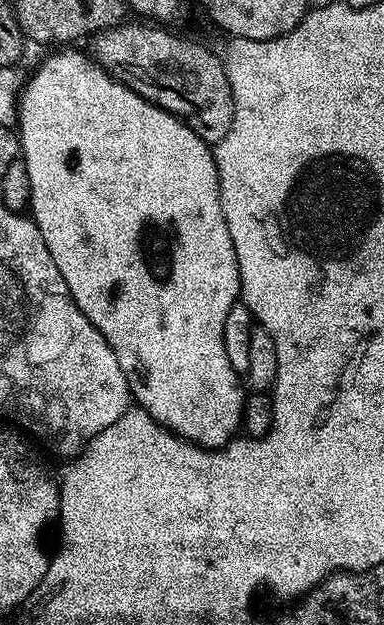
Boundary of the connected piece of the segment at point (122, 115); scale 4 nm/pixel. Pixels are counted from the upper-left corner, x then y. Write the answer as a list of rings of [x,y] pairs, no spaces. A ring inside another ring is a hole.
[[[73,49],[54,50],[57,52],[50,59],[43,60],[33,76],[28,76],[20,93],[16,126],[21,127],[19,155],[29,178],[32,221],[39,233],[43,233],[43,241],[47,241],[51,261],[55,261],[59,273],[63,273],[63,281],[66,282],[66,289],[71,293],[75,305],[81,310],[83,317],[87,317],[87,321],[91,321],[91,325],[95,325],[95,329],[103,333],[107,345],[111,345],[115,361],[119,361],[119,369],[123,369],[123,377],[127,377],[129,394],[136,406],[142,407],[160,427],[168,427],[174,435],[188,443],[210,449],[224,447],[242,426],[242,411],[247,395],[245,391],[241,392],[242,380],[237,371],[231,369],[231,361],[227,361],[227,349],[223,349],[223,325],[227,322],[227,313],[231,313],[231,305],[241,299],[241,278],[235,245],[231,245],[231,233],[227,230],[227,221],[223,217],[214,148],[204,143],[186,120],[139,97],[139,93],[135,93],[127,84],[120,83],[102,67],[98,67],[86,52],[85,56],[81,51],[69,50]]]

